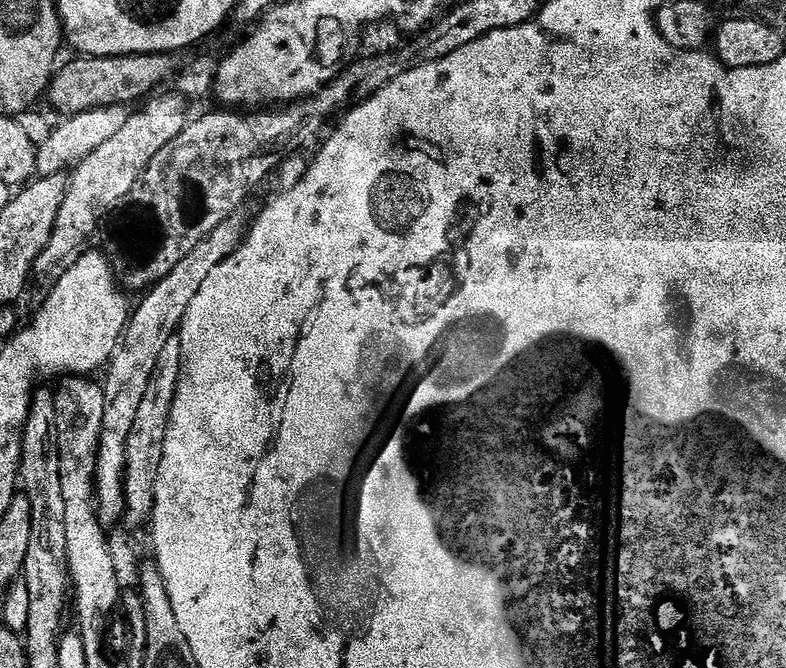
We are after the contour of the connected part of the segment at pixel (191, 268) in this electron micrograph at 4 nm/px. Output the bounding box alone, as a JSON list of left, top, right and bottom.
[96,214,246,521]

